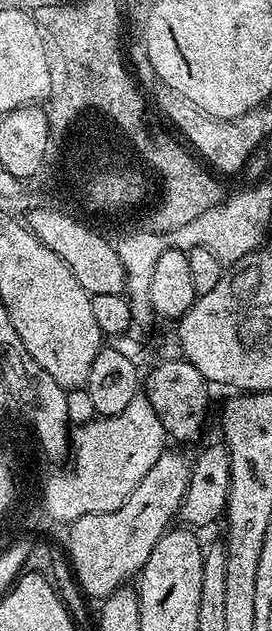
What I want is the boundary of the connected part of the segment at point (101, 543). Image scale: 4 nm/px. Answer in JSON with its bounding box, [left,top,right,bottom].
[67,452,192,600]

